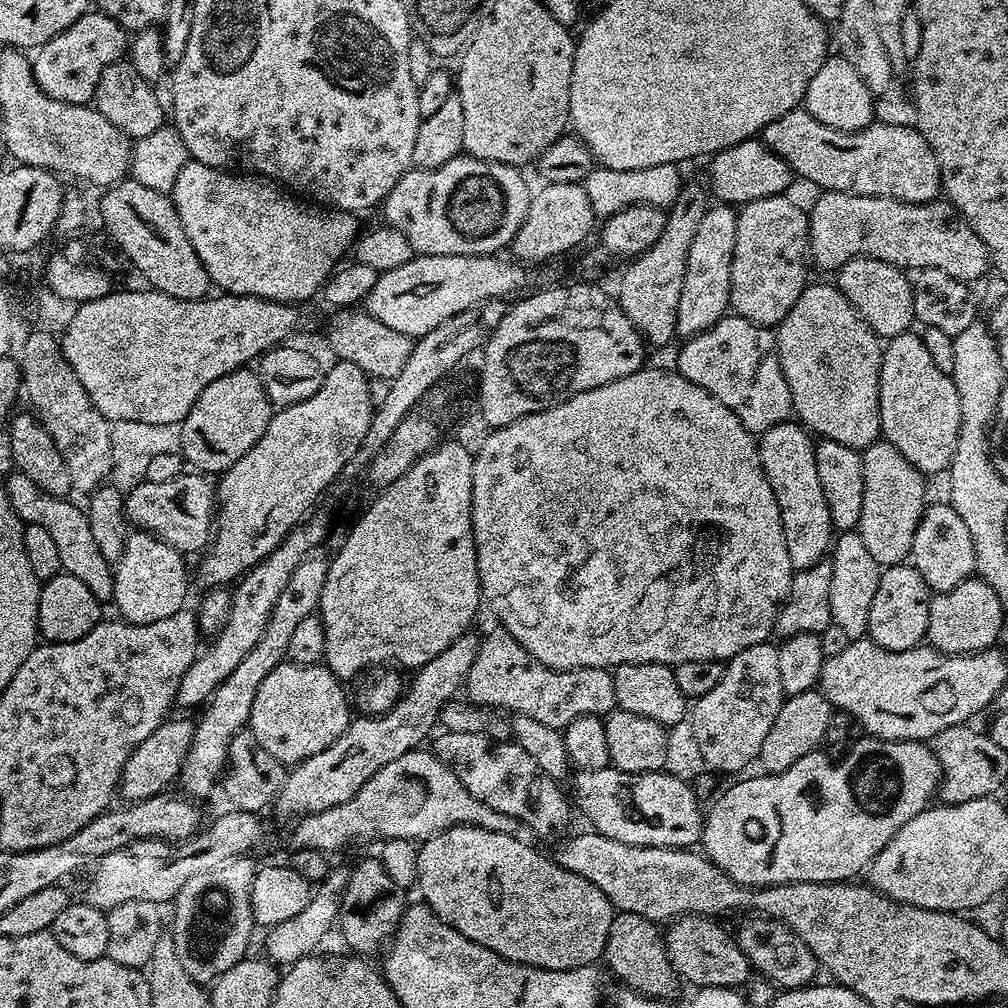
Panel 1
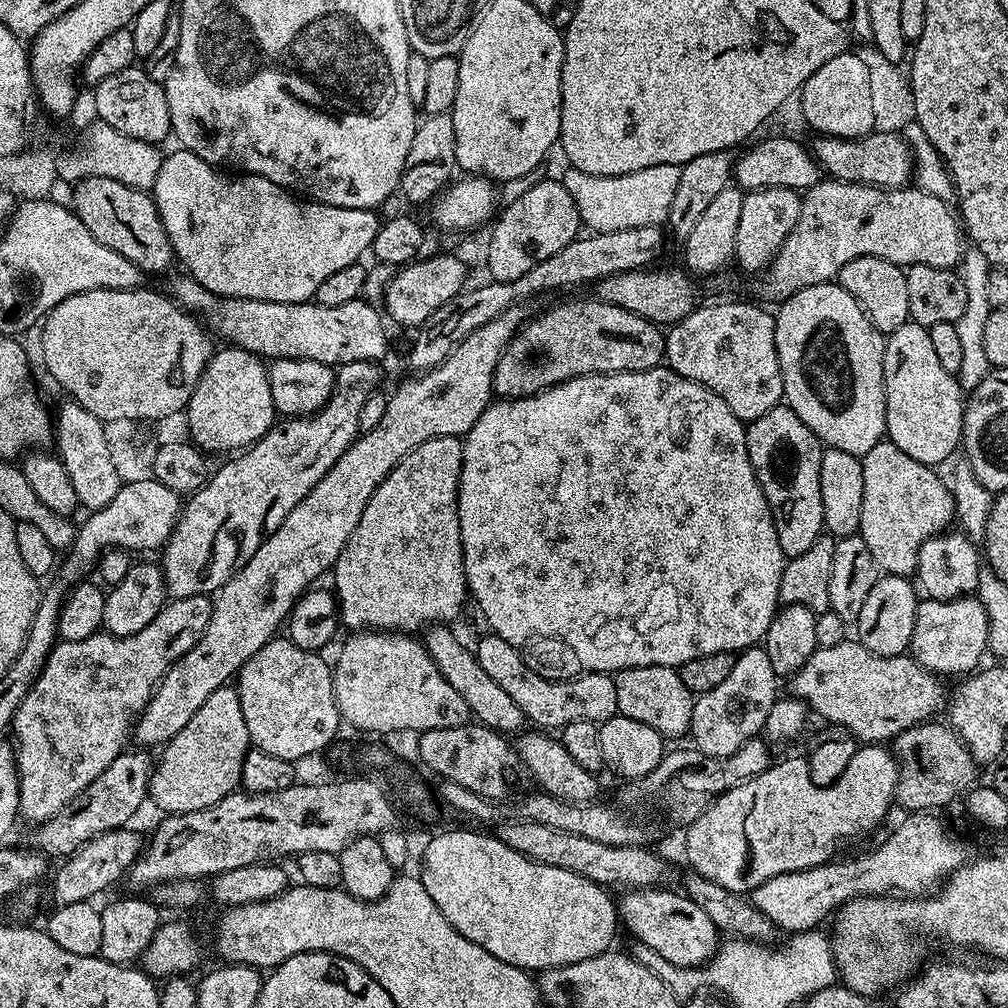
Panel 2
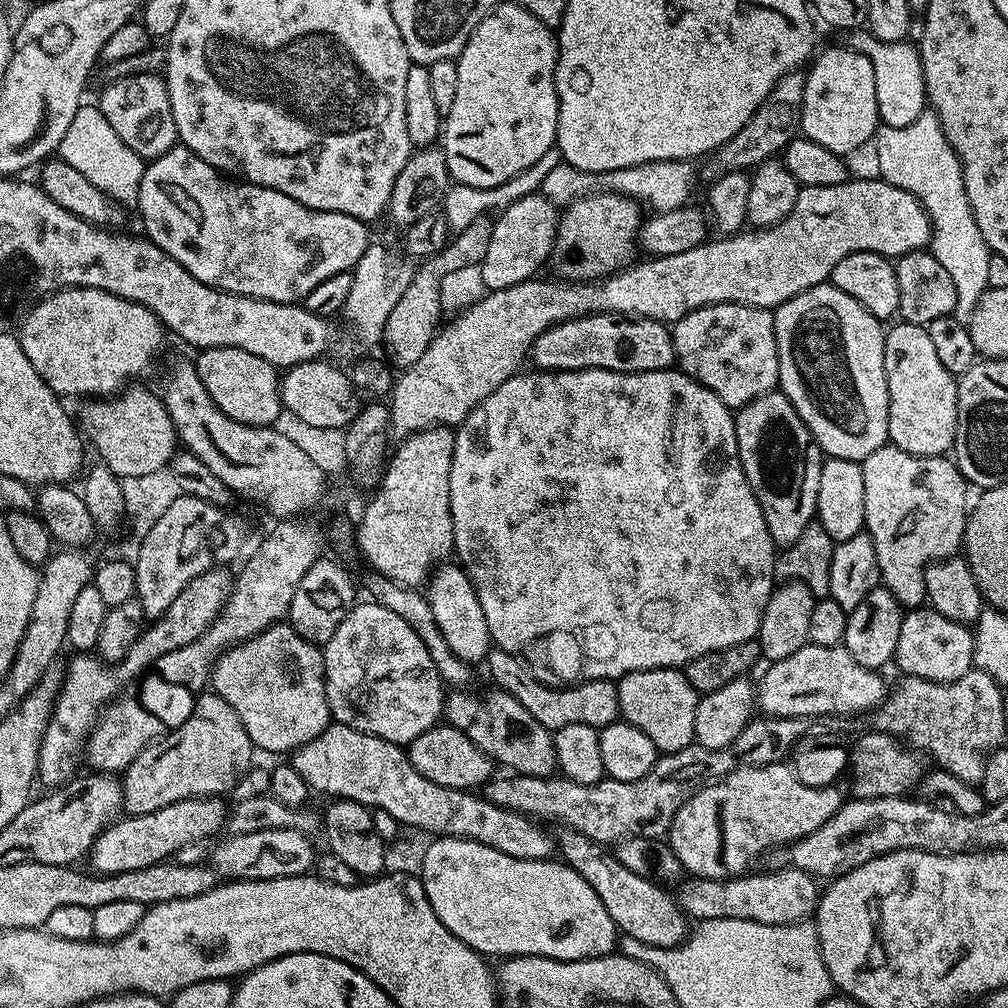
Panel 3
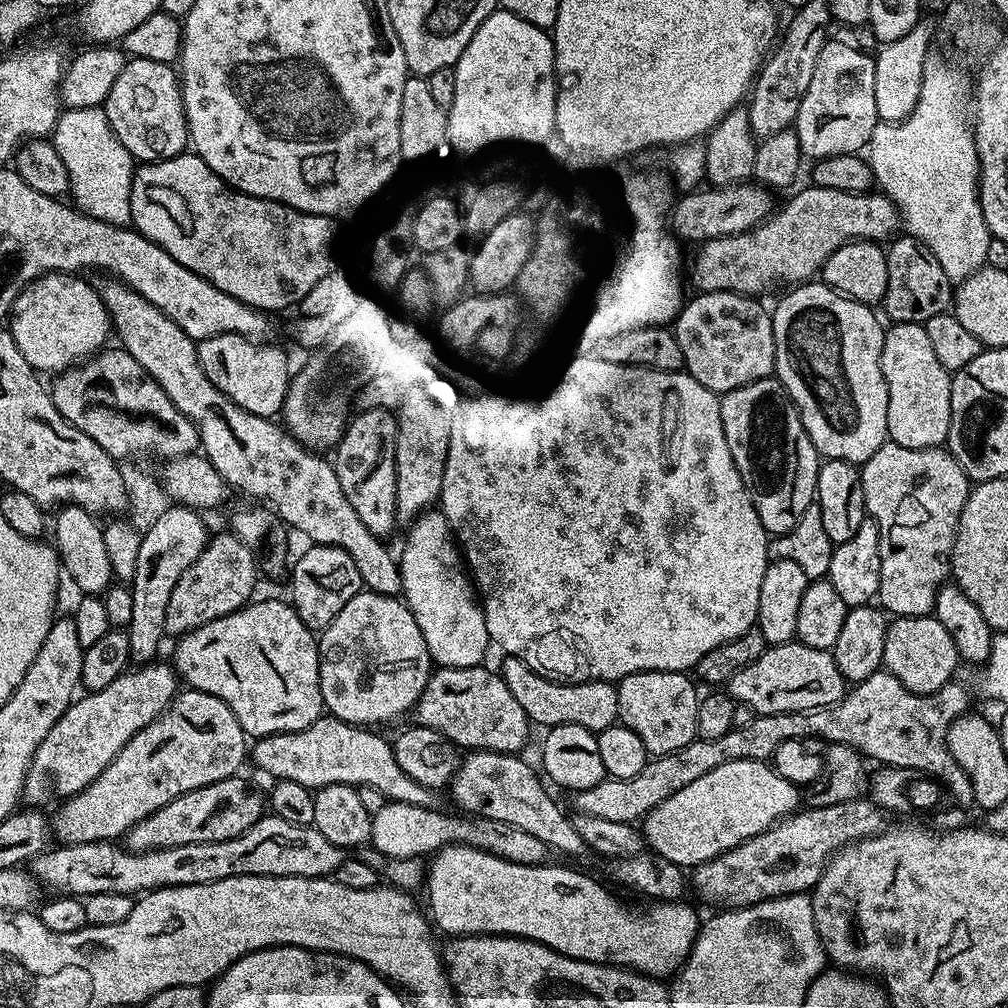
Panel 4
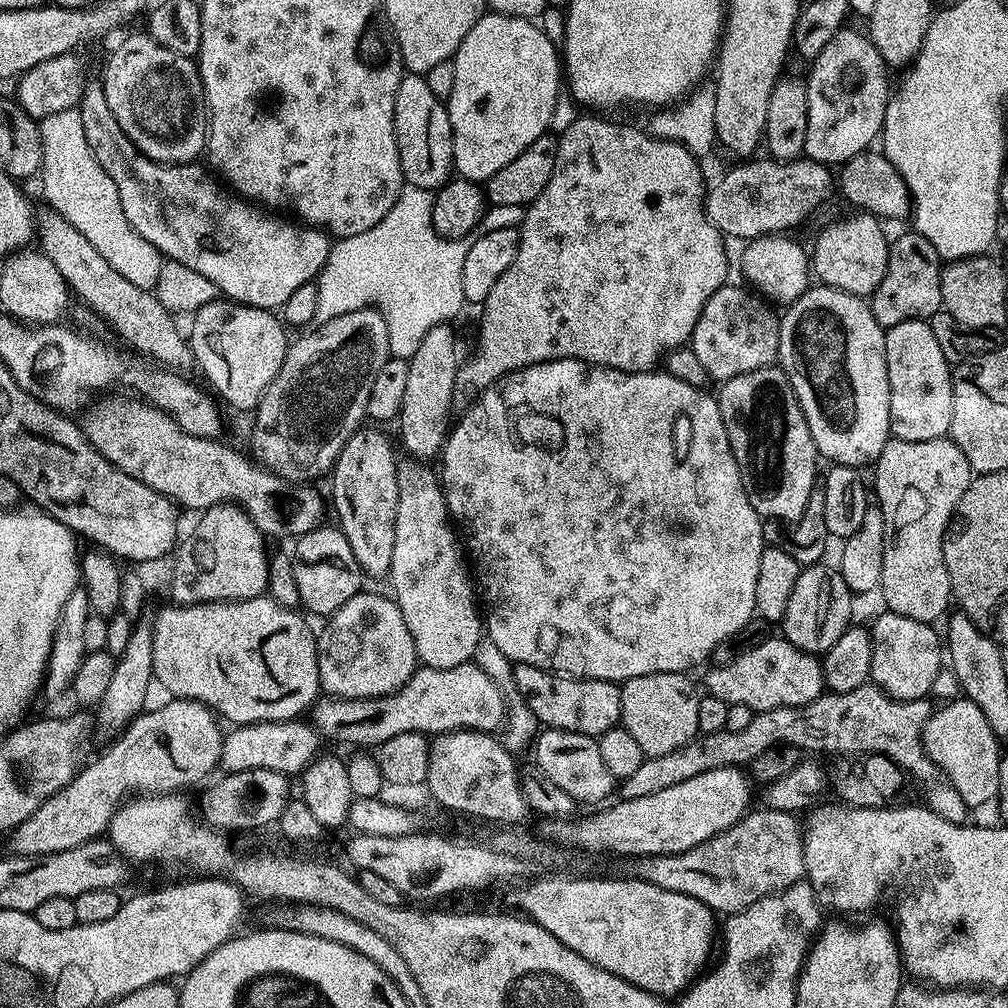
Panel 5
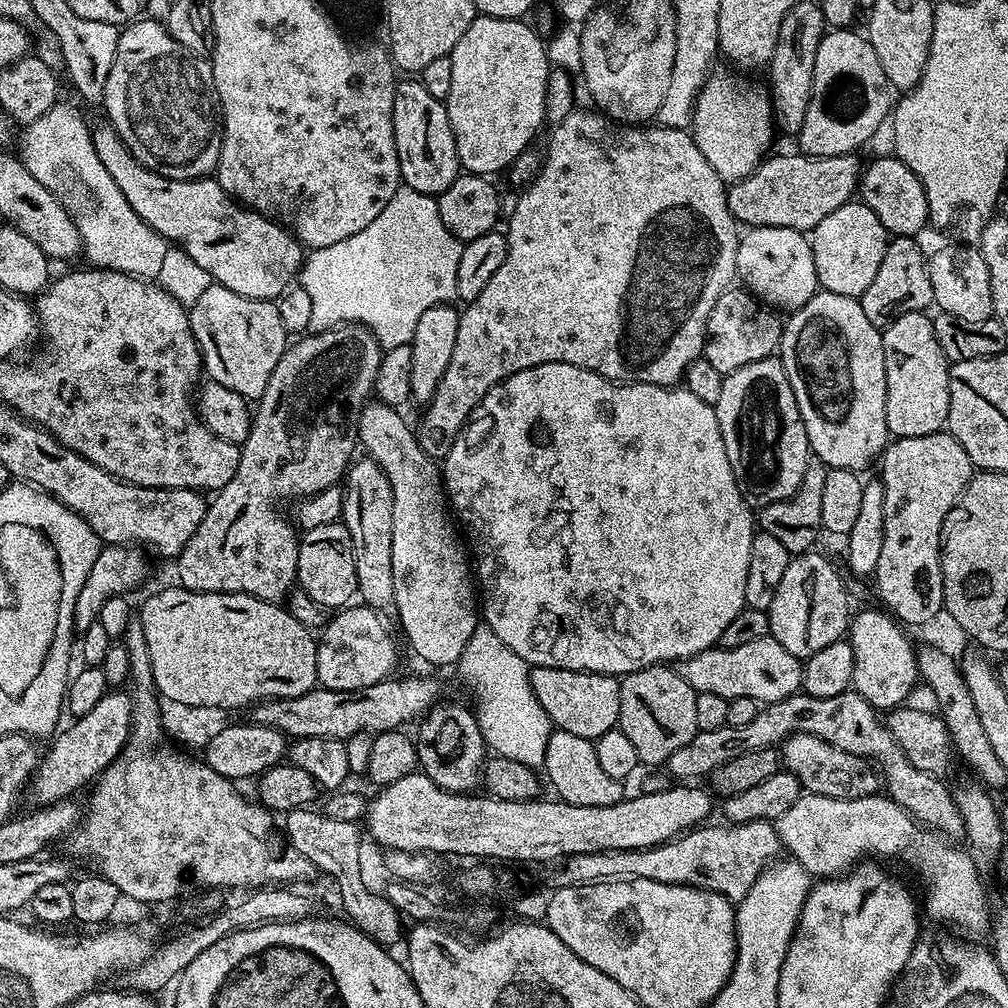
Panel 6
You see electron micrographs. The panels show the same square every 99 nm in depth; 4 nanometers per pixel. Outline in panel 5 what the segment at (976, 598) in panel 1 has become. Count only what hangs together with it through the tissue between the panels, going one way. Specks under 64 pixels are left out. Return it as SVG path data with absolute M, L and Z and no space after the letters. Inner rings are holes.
M887 610L881 612L881 616L870 624L872 649L870 650L869 677L871 683L895 700L923 700L929 695L927 692L935 686L936 679L940 676L940 663L943 665L946 660L945 653L942 651L941 633L935 632L932 624L923 624L897 612Z

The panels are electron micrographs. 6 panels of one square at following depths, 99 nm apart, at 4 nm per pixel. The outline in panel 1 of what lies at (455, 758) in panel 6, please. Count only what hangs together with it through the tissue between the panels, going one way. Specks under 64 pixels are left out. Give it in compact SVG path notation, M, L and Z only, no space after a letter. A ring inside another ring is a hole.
M682 916L667 925L668 933L667 930L663 933L663 942L665 950L668 952L668 961L681 981L689 980L697 989L704 987L739 989L740 984L749 983L750 965L746 954L742 954L742 950L736 945L735 935L729 929L727 932L720 924L723 923L707 916Z

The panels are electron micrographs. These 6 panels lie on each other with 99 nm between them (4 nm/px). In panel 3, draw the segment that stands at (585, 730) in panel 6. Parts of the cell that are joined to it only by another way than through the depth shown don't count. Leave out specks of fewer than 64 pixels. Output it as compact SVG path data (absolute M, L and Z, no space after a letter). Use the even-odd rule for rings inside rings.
M493 647L486 657L488 672L492 675L492 680L499 691L510 694L542 726L550 730L561 728L562 726L574 726L575 724L585 724L597 730L612 724L620 716L620 703L618 702L618 690L616 684L611 680L586 680L577 682L571 686L553 686L544 684L532 675L531 668L524 663L520 657L503 652L501 648Z

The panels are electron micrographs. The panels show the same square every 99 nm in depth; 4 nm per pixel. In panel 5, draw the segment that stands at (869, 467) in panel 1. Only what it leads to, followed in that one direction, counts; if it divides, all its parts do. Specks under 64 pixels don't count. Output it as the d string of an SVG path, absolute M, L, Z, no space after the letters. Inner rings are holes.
M892 438L874 462L875 468L874 500L886 522L879 595L884 595L887 611L932 624L950 608L952 587L946 574L944 536L962 494L974 479L972 467L951 438L930 442Z

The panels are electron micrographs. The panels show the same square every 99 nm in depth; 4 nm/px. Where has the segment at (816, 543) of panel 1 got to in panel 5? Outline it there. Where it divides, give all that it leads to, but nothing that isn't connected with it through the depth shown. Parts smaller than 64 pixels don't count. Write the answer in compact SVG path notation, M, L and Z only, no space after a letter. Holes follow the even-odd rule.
M769 366L750 370L750 374L738 374L738 378L723 381L719 388L718 403L722 422L730 438L732 453L738 462L742 486L750 498L750 506L754 506L754 510L761 518L781 522L800 520L806 510L806 502L810 500L812 489L818 484L818 476L816 480L818 453L814 438L810 434L810 426L790 386L788 375L779 366Z

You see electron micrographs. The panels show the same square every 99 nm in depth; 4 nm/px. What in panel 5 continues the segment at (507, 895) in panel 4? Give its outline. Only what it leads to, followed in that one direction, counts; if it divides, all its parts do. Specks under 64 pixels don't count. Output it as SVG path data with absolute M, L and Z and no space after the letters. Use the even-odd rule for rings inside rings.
M572 874L548 875L552 876L521 883L512 900L527 919L542 926L542 930L550 930L558 942L570 946L586 962L661 998L676 998L687 992L692 981L709 967L708 955L712 952L712 939L718 936L718 920L712 909L698 902L698 898L662 890L639 878L575 880Z

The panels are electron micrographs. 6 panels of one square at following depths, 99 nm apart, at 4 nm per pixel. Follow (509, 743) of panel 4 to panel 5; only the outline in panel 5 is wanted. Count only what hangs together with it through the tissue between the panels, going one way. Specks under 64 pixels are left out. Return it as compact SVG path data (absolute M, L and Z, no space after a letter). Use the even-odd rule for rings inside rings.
M469 662L462 666L450 666L449 668L426 668L423 666L417 667L412 677L405 682L396 692L387 693L385 696L378 697L364 697L354 698L353 700L335 699L335 698L320 698L316 703L312 705L310 709L310 723L321 737L324 737L327 741L337 740L340 744L357 744L355 747L360 750L375 750L380 747L381 744L390 742L390 738L398 738L398 734L410 734L411 732L423 732L425 734L441 734L446 732L456 732L460 729L466 731L482 731L488 733L499 733L505 727L506 724L506 696L505 689L499 688L490 677L485 674L484 671L479 668L475 662Z

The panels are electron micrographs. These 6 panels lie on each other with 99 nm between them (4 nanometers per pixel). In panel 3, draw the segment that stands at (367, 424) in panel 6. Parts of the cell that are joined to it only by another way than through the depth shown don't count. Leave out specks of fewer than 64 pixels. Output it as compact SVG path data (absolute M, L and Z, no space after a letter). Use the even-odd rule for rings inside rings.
M456 562L441 563L427 581L426 595L446 646L470 665L475 665L476 660L483 661L493 647L492 635L486 626L486 614L482 614L482 602L478 602L478 594L463 567Z

